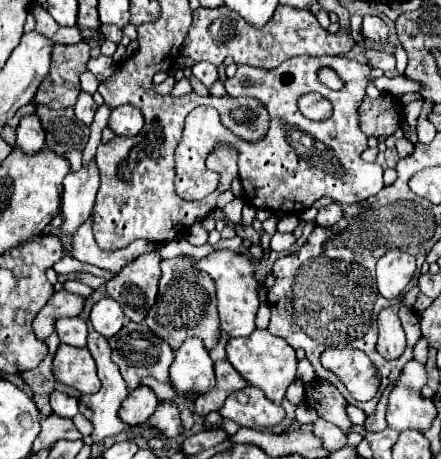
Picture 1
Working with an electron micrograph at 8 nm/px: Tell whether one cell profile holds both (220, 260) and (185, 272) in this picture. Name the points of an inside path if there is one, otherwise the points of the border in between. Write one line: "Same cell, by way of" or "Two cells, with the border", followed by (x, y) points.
Two cells, with the border (195, 263), (196, 268), (200, 272), (208, 273), (208, 276), (215, 280), (216, 304), (218, 305), (222, 330)

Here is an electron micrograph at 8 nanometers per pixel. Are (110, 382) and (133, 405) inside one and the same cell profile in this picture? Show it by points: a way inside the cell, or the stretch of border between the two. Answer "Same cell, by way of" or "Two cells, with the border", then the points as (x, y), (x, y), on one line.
Two cells, with the border (127, 429), (124, 426), (123, 420), (120, 420), (119, 409), (123, 401), (129, 396), (130, 390)

